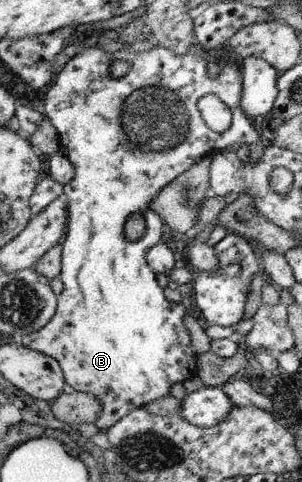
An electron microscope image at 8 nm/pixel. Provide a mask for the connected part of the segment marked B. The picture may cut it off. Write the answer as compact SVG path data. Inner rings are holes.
M86 46L86 49L78 51L68 63L64 65L64 69L56 74L54 81L51 85L44 90L45 92L45 114L48 119L52 121L52 125L56 127L59 135L59 147L62 154L66 155L70 160L70 163L74 166L74 179L71 183L64 185L64 194L70 199L70 225L69 232L66 233L66 239L62 242L62 253L61 253L61 274L60 279L64 290L58 297L58 305L56 306L56 313L54 317L48 321L40 331L34 331L32 335L23 337L22 343L34 351L39 351L44 355L53 357L61 365L61 370L65 375L65 381L78 392L84 392L94 395L100 403L102 403L102 411L100 411L99 418L95 421L96 427L102 431L106 431L108 428L112 428L116 421L120 421L122 417L128 415L132 409L140 408L143 405L148 405L157 399L162 397L170 396L170 389L172 385L176 383L184 383L186 379L192 379L197 375L196 371L196 353L192 349L192 339L190 339L190 333L184 325L184 315L186 315L187 307L185 304L180 303L172 305L168 303L168 299L164 297L160 284L156 283L156 277L154 277L154 271L152 267L146 263L146 253L149 253L150 249L153 249L154 245L158 244L158 241L162 239L162 233L164 233L164 225L160 221L160 216L152 209L150 209L150 203L154 201L154 197L158 197L158 193L162 193L162 189L166 189L166 185L170 185L176 177L181 176L187 169L190 169L190 165L196 164L196 157L200 157L202 153L206 153L207 156L212 156L219 151L228 149L237 149L241 145L248 145L257 139L264 139L267 143L268 140L265 136L260 135L258 129L252 129L248 117L244 115L244 111L241 108L241 97L244 92L244 86L242 85L242 67L241 62L235 58L229 61L222 61L220 63L219 76L210 77L208 73L208 67L206 67L207 61L202 59L194 53L186 53L186 55L175 54L170 49L164 49L158 46L150 51L144 51L144 53L135 53L130 51L118 51L118 52L106 52L102 48L93 48ZM118 59L124 59L124 61L130 62L130 71L122 77L122 79L116 79L110 75L110 65ZM205 95L216 95L220 101L226 104L226 107L232 111L232 121L230 127L224 131L224 133L216 133L212 131L206 122L203 121L202 114L197 108L198 100ZM138 213L145 219L146 231L144 231L144 237L140 241L129 241L124 234L124 225L128 221L130 215Z

